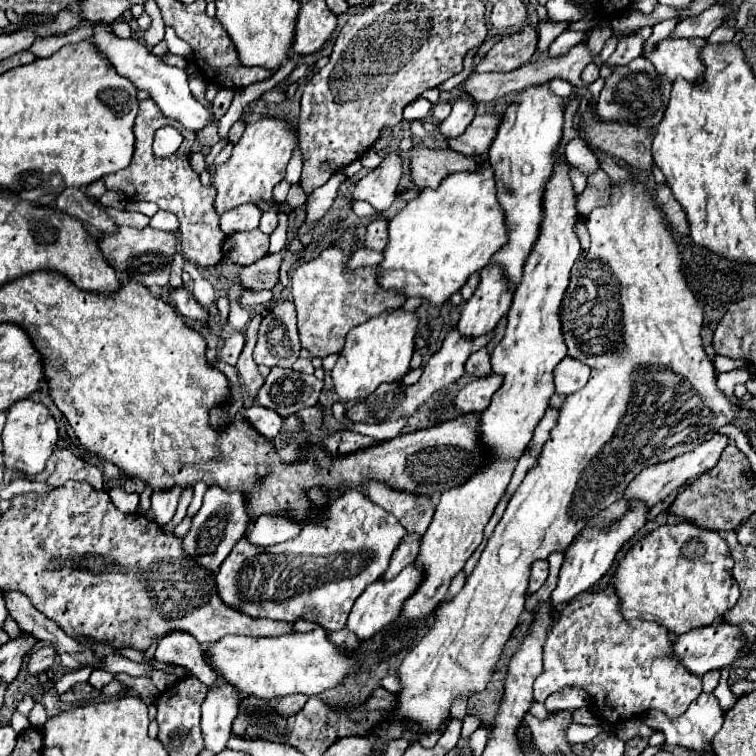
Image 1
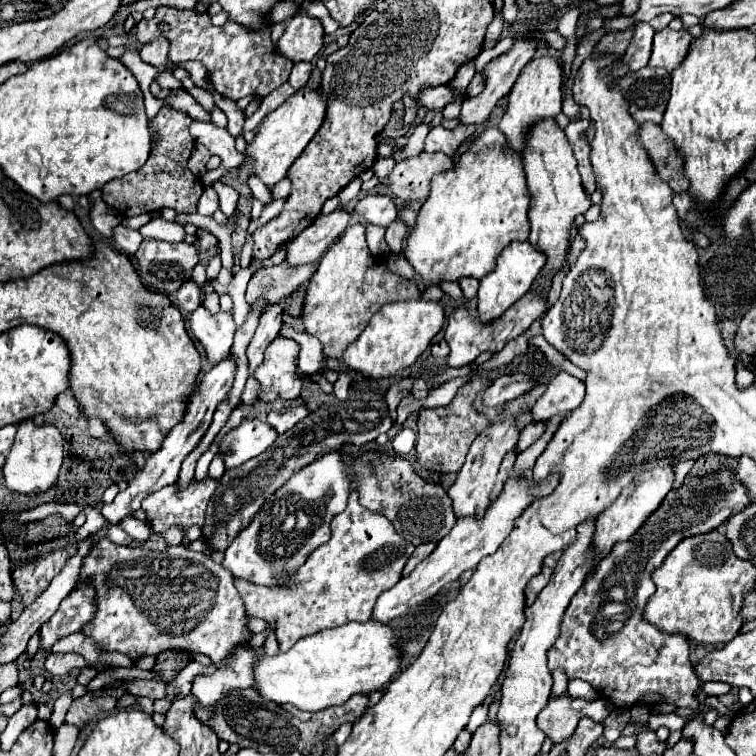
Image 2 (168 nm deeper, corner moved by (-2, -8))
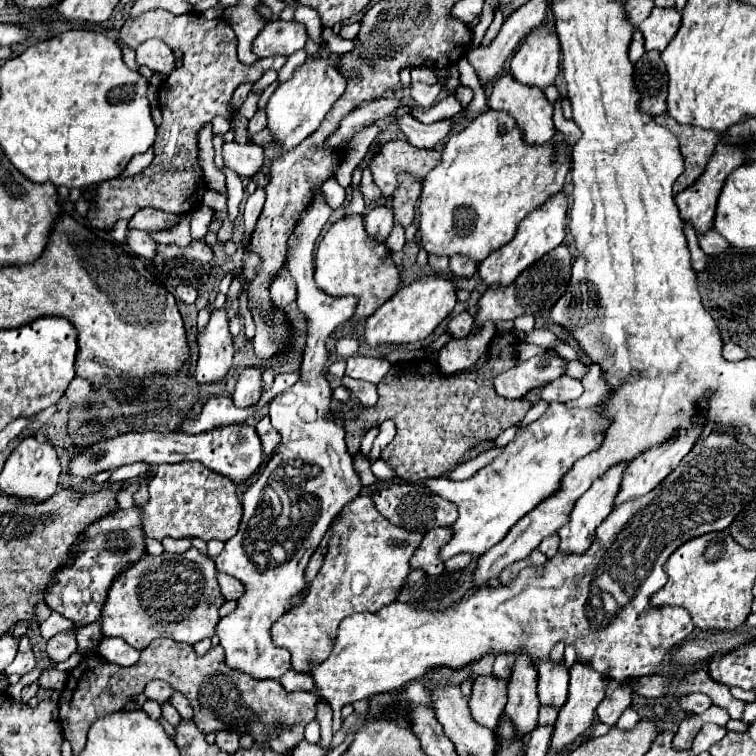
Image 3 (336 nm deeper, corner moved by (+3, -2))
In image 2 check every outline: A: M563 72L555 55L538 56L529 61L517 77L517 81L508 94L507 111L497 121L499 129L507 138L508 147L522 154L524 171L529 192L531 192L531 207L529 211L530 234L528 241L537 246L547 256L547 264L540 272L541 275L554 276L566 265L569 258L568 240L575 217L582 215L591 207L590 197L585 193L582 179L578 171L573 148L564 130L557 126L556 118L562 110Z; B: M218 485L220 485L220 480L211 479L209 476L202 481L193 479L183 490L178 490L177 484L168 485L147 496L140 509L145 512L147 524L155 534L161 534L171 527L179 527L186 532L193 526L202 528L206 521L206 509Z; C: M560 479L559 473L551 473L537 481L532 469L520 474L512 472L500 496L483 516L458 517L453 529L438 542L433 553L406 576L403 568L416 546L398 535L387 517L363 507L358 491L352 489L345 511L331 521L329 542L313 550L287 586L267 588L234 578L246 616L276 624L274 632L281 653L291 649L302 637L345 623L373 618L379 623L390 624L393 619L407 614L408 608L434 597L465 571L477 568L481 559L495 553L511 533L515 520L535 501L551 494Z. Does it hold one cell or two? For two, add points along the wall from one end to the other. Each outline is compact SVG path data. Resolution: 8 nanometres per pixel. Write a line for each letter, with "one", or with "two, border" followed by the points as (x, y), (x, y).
A: two, border (555, 118), (547, 117), (533, 123), (528, 128), (522, 154)
B: one
C: two, border (403, 576), (376, 599), (371, 613), (372, 617)

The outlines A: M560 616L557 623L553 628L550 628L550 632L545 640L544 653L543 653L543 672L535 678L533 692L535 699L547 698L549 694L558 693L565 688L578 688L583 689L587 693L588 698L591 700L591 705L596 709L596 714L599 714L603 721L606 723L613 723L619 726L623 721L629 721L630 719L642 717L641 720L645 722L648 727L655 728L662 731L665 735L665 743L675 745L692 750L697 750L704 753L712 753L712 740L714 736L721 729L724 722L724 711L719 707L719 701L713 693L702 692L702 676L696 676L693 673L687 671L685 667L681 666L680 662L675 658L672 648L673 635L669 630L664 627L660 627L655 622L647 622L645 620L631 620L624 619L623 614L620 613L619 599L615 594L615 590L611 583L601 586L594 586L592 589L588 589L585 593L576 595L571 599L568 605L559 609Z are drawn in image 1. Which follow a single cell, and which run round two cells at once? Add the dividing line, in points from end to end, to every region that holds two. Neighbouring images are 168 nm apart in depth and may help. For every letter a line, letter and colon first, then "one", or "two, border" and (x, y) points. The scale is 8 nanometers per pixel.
A: two, border (701, 691), (688, 707), (675, 718), (668, 718), (659, 711), (647, 711), (642, 717)

